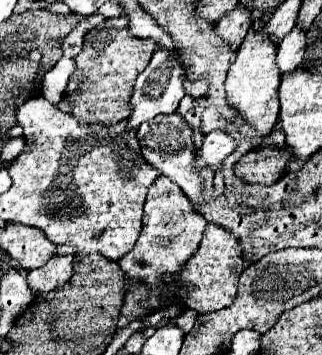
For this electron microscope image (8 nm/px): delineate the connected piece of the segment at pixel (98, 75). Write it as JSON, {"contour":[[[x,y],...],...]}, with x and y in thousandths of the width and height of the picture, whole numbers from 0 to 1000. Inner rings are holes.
{"contour":[[[394,48],[326,54],[314,82],[283,82],[264,99],[252,149],[233,161],[233,206],[220,211],[196,268],[196,279],[227,296],[220,324],[252,352],[351,352],[382,341],[394,330],[394,279],[407,268],[419,211],[457,189],[481,138],[488,127],[469,110],[419,110],[401,99]]]}

